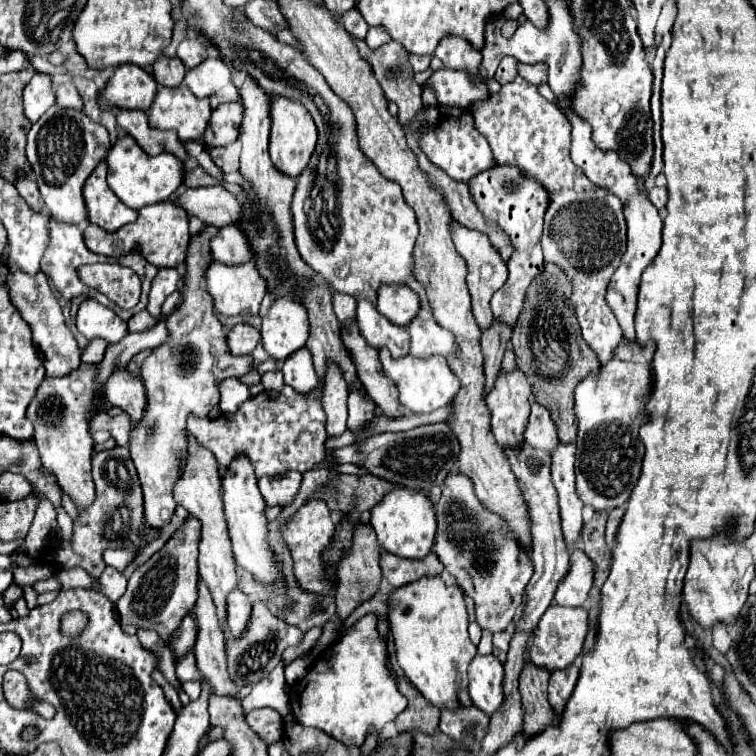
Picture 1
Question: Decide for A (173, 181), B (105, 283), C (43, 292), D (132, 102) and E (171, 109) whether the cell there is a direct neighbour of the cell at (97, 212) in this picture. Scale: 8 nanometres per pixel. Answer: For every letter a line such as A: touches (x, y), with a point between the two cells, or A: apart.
A: touches (113, 191)
B: apart
C: apart
D: apart
E: apart

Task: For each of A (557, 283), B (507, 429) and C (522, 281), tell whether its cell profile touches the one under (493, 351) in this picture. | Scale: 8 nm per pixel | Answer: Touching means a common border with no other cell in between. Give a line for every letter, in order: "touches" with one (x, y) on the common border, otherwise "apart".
A: touches (511, 335)
B: touches (495, 379)
C: touches (503, 322)

